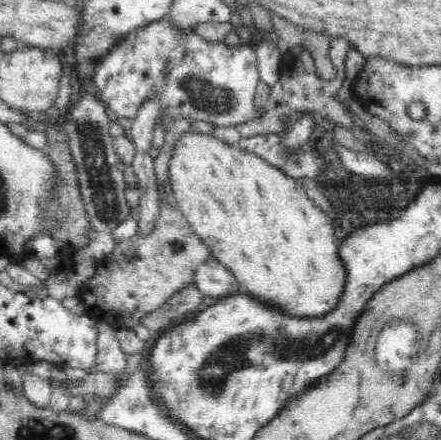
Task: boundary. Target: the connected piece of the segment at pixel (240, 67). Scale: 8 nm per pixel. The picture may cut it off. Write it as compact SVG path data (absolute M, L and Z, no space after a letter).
M168 18L149 23L143 28L131 31L127 37L113 48L94 69L92 85L96 95L107 103L118 117L133 119L141 104L151 95L161 96L159 116L167 118L169 126L179 116L189 116L193 121L208 121L215 126L238 126L250 122L262 114L261 107L253 105L255 87L259 85L257 52L249 45L229 46L224 41L209 42L195 30L179 32L173 28Z

